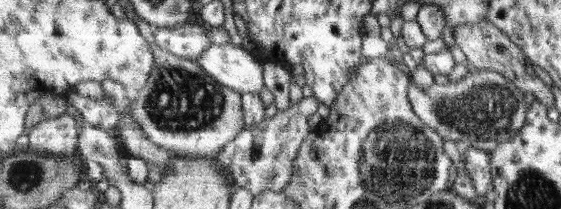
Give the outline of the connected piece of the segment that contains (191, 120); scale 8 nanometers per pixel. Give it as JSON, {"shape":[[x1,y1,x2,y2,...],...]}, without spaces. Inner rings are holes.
{"shape":[[137,16,136,19,130,24,133,29,139,31,141,36,144,36,150,44,152,48,155,64,153,70,151,71,150,77,148,78,148,83,140,90,139,96,137,97,137,102,131,112,134,118,132,122,141,123,142,129,147,133,147,136,155,143,158,144,162,149,168,150,173,154,173,156,179,157,191,157,191,158,215,158,222,150,226,144,232,142,233,139,236,138,243,130,244,126,246,126,246,116,243,112,243,95,240,92,234,91,232,88,227,86,221,86,220,82,217,78,213,78,206,70,202,69,202,66,196,64,196,61,192,61,177,55,174,55,172,52,161,48,156,41,154,32,157,27,150,22,147,22,141,16]]}

